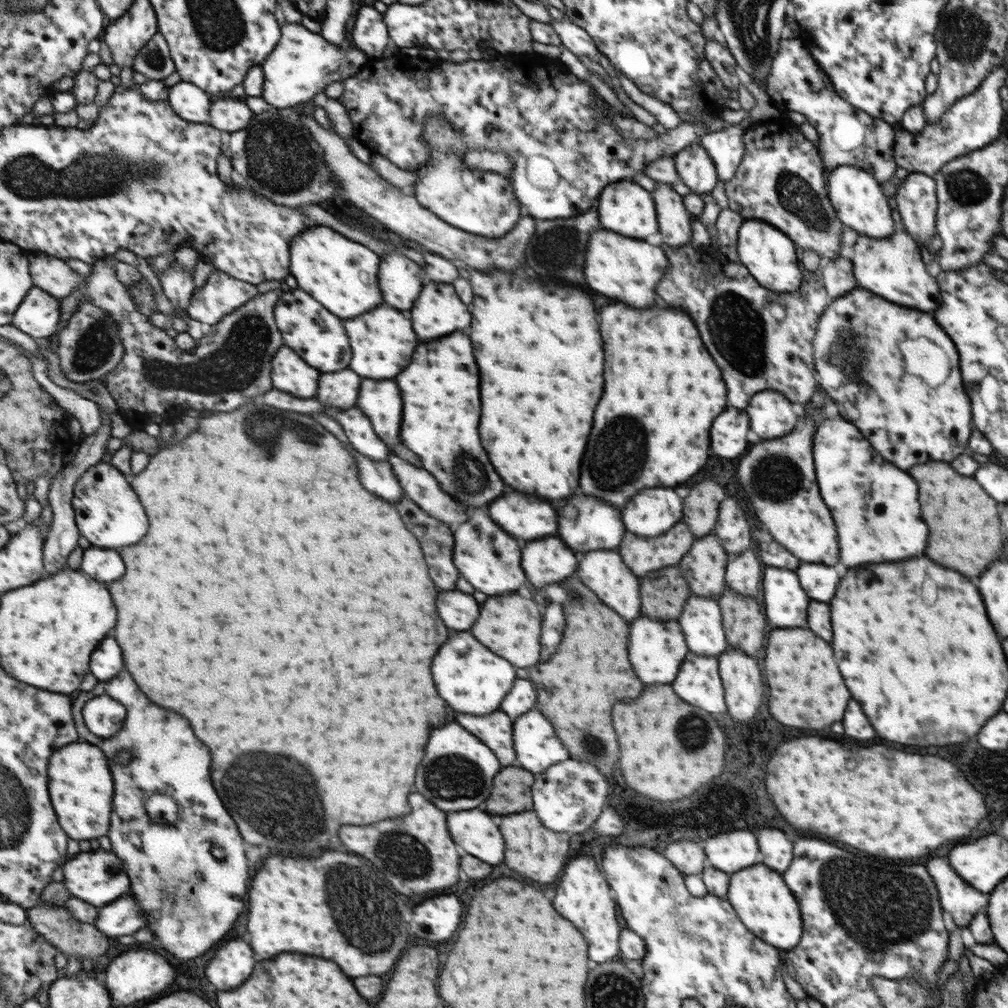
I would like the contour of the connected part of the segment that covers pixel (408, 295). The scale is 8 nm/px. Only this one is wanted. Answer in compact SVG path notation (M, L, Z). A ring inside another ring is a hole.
M399 252L383 256L383 296L387 296L387 304L409 310L421 290L421 276L423 270Z

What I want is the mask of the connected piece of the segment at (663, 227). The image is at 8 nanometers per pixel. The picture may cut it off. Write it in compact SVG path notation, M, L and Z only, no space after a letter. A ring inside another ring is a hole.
M658 182L654 192L654 201L658 209L659 232L662 232L663 242L673 248L683 247L689 242L693 230L689 230L689 214L681 204L681 196L673 192L669 184Z

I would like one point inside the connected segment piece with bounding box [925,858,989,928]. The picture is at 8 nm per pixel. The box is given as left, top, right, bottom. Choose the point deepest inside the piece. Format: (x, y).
(962, 902)

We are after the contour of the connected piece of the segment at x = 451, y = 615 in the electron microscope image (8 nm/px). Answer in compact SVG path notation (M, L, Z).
M451 590L439 596L439 616L443 616L443 624L447 624L447 628L469 630L479 616L479 606L469 594Z

